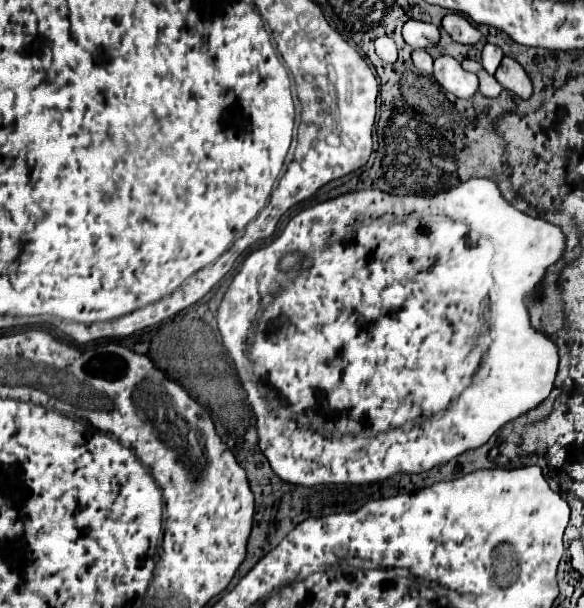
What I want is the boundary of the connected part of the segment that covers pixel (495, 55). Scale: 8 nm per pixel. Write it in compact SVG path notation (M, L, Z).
M487 43L487 45L483 47L483 53L481 53L481 65L483 65L483 69L485 69L487 73L493 75L493 73L497 71L501 59L503 59L503 51L501 51L497 45Z

